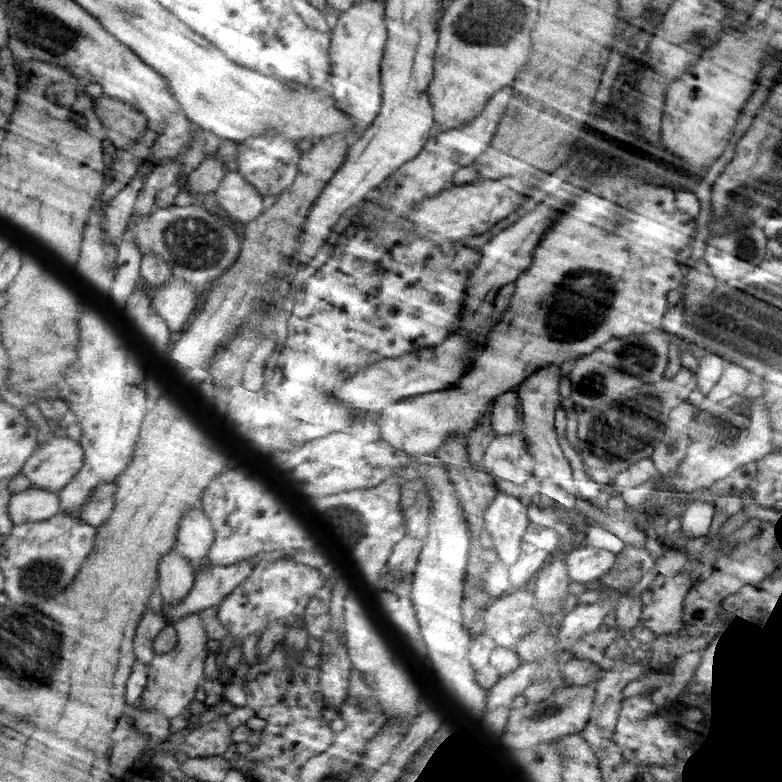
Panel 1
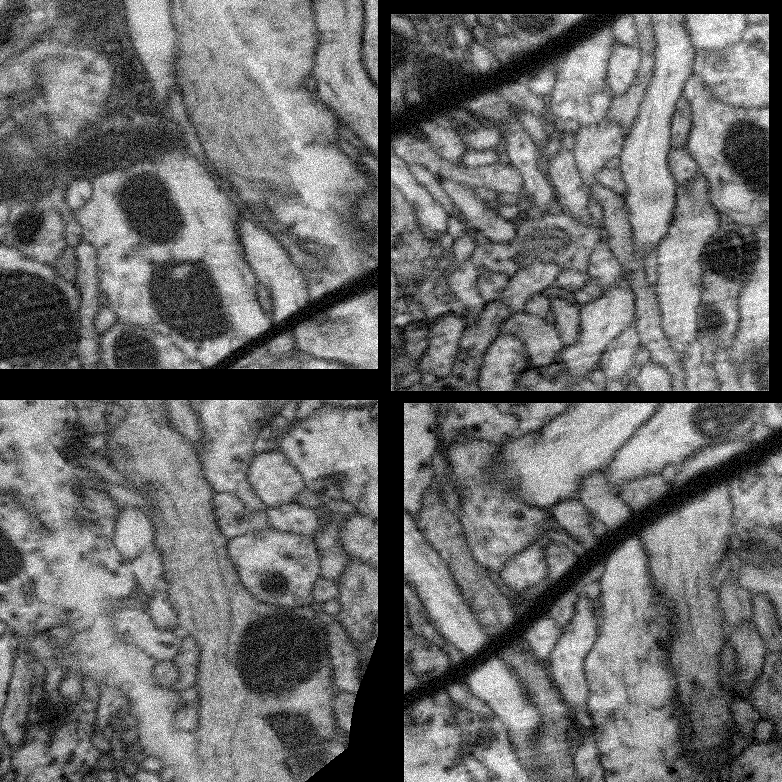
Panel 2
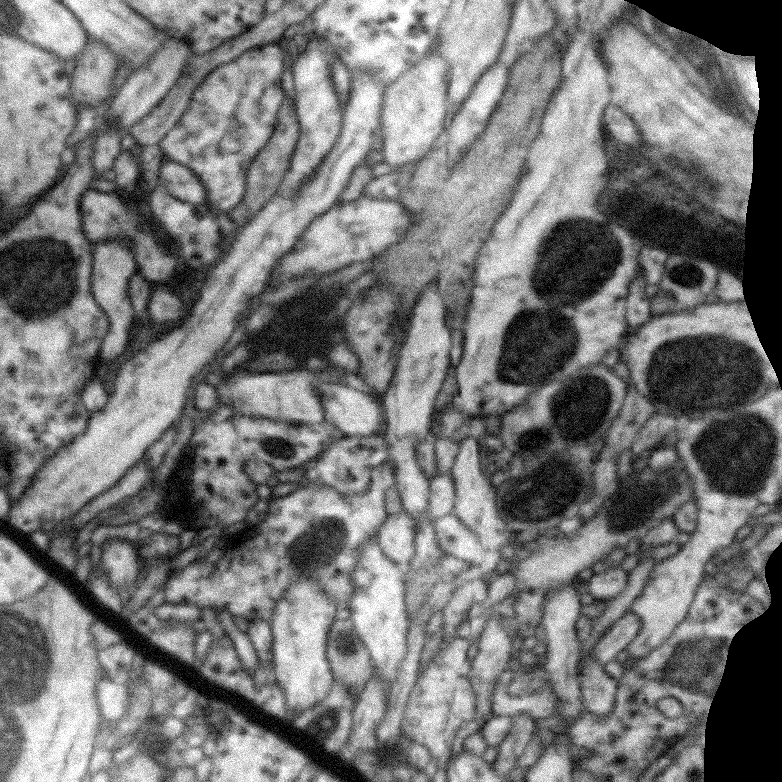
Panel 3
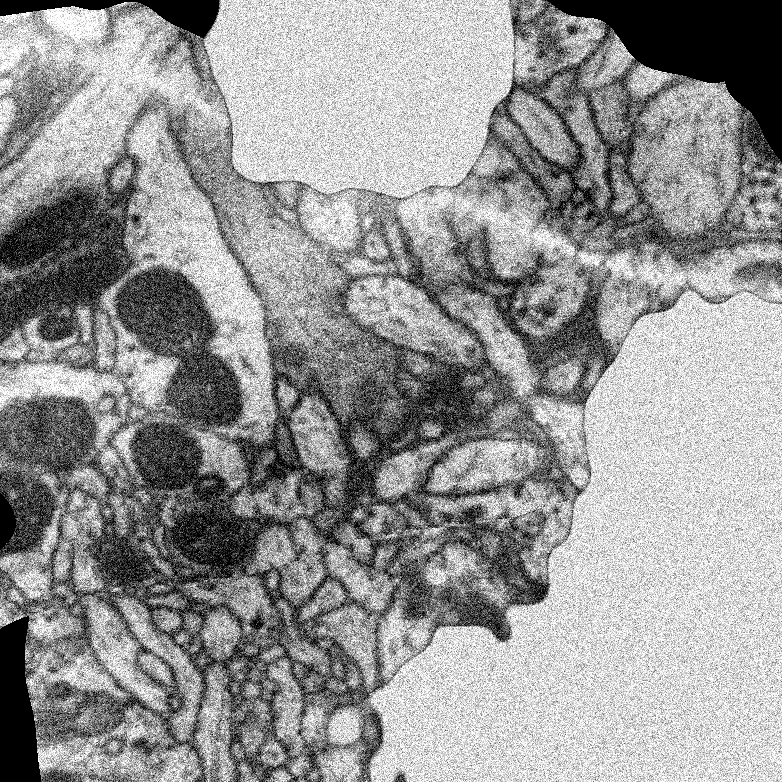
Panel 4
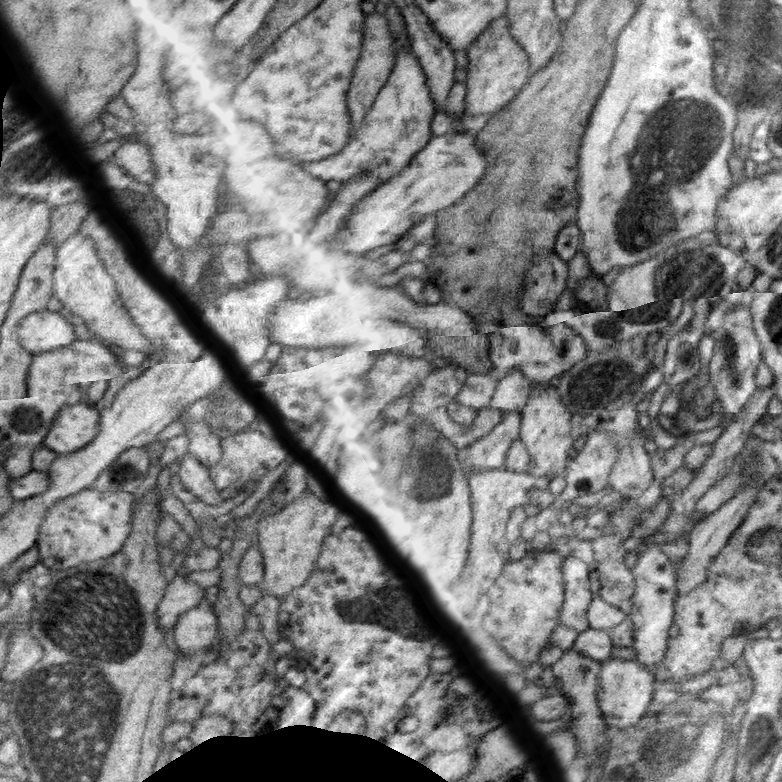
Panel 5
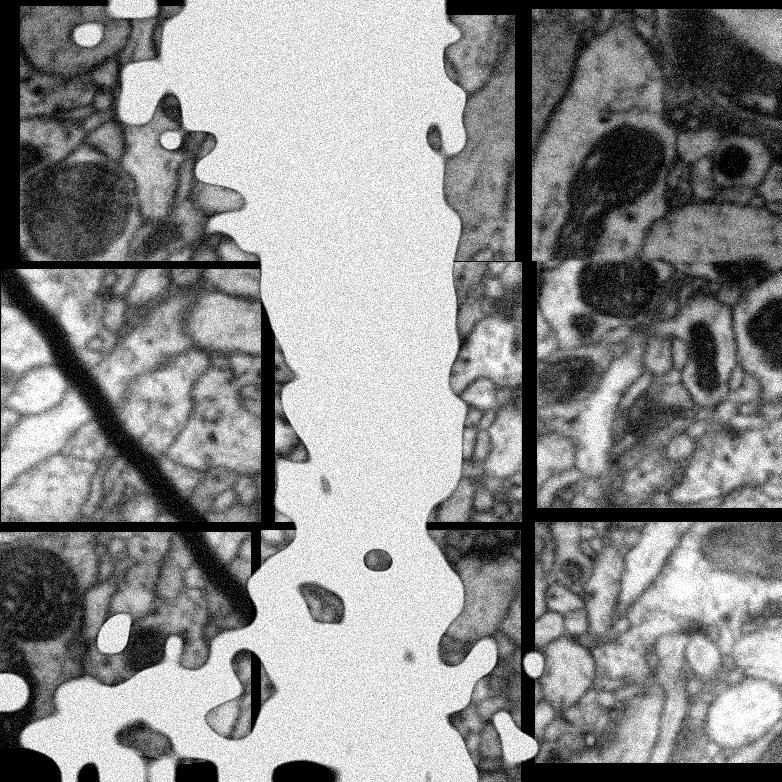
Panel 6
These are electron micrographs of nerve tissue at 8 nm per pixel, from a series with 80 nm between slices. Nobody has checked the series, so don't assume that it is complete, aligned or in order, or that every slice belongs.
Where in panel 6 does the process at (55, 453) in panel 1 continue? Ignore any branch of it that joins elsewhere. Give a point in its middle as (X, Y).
(40, 389)

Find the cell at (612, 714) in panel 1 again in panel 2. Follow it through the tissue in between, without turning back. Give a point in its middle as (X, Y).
(464, 283)

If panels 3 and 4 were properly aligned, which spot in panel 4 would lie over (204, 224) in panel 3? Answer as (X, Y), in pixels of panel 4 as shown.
(533, 290)

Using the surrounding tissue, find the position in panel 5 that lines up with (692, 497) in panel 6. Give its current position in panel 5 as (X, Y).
(729, 495)

